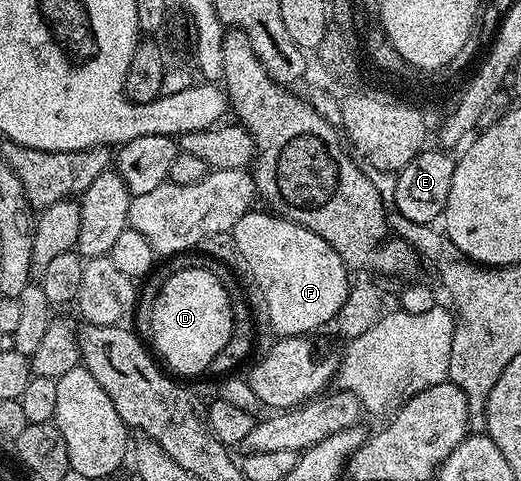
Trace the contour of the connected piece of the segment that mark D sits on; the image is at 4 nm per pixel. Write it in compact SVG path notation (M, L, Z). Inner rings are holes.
M184 266L178 270L160 285L151 303L149 343L154 354L176 371L171 370L176 376L199 375L210 368L213 357L229 343L234 309L225 285L211 271Z

